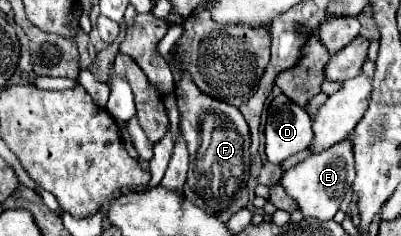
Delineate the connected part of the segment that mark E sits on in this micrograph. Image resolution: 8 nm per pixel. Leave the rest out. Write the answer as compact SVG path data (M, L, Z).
M346 138L346 140L340 140L322 152L310 154L306 160L292 166L282 176L282 186L292 198L296 198L298 208L302 210L304 218L332 220L334 214L340 210L340 202L344 200L348 188L352 186L354 176L356 176L356 170L354 170L352 142L350 142L350 138Z

